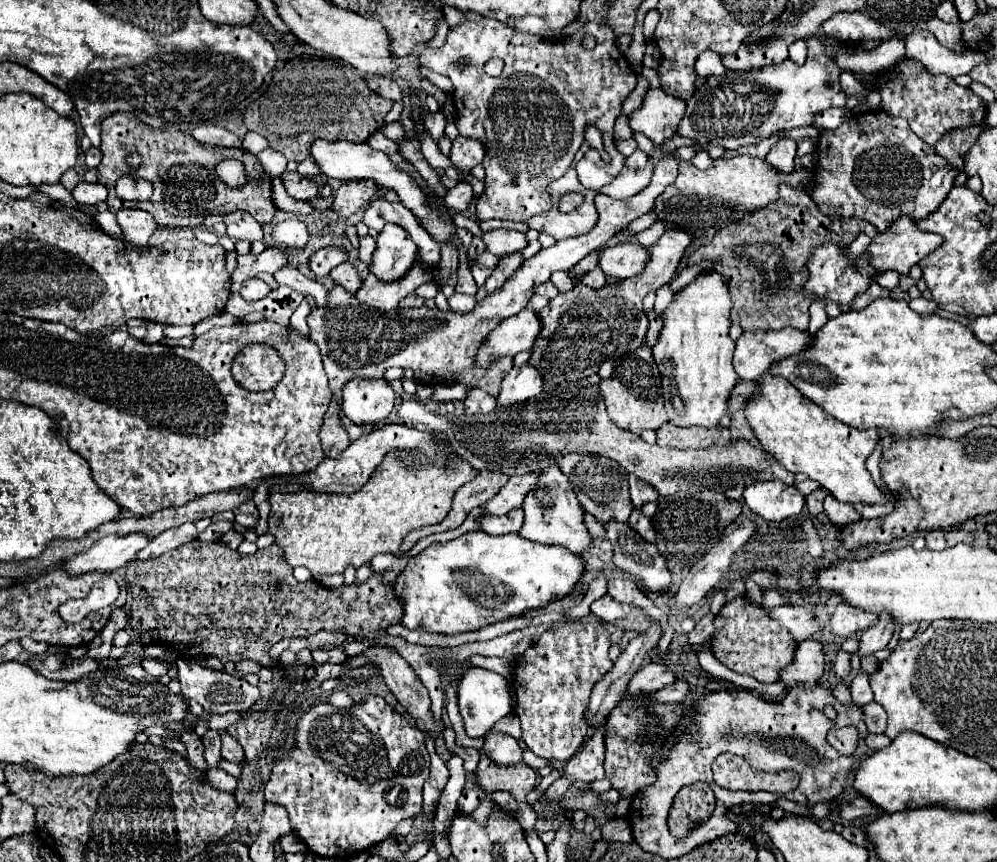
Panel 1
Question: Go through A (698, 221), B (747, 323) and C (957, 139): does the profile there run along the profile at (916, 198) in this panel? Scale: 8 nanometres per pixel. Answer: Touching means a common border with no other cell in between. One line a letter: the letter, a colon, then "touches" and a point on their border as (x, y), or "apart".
A: touches (815, 182)
B: touches (842, 217)
C: touches (945, 158)

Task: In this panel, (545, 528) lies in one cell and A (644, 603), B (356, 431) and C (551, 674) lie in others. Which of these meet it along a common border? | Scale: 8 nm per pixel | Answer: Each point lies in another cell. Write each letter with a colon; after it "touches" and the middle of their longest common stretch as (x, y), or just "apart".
A: apart
B: apart
C: apart

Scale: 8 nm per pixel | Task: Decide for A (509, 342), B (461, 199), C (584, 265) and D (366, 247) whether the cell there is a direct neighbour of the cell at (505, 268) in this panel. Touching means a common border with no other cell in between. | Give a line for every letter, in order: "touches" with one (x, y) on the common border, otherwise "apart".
A: apart
B: apart
C: apart
D: apart

